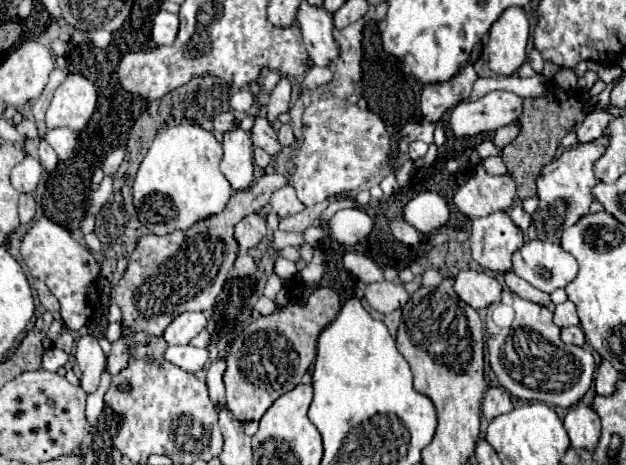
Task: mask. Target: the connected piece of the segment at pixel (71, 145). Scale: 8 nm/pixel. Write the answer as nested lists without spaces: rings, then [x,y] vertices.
[[[56,128],[56,130],[48,130],[46,132],[46,140],[48,144],[56,150],[60,160],[68,160],[76,148],[76,132],[68,130],[68,128]]]

